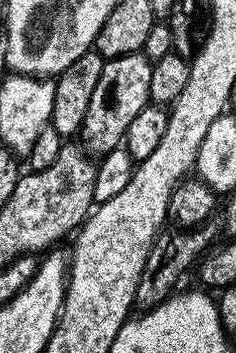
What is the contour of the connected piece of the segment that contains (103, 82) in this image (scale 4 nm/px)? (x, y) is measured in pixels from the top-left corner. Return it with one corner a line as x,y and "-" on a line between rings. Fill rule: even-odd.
135,51
126,53
126,57
114,57
104,61
102,77
98,77
98,85
94,88
94,97
90,97
90,109
86,109
86,121
82,132
82,143
93,156
103,157
115,147
124,142
124,134
130,129
130,121
142,113
142,109
150,103
150,73
152,72
153,60
147,55

